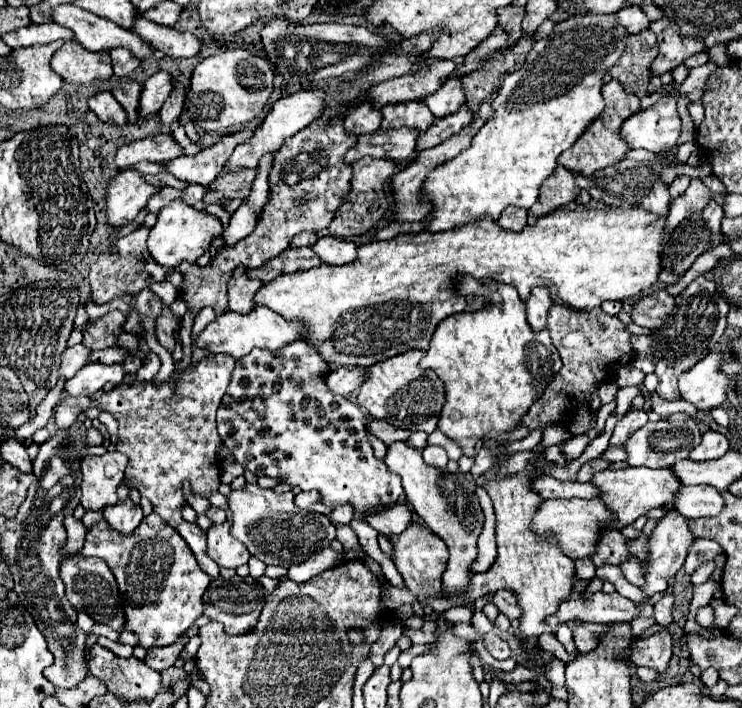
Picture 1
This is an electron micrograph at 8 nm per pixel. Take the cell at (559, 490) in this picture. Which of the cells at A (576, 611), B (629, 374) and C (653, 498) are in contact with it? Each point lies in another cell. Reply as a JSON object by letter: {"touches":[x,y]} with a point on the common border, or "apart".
{"A":"apart","B":"apart","C":{"touches":[597,487]}}

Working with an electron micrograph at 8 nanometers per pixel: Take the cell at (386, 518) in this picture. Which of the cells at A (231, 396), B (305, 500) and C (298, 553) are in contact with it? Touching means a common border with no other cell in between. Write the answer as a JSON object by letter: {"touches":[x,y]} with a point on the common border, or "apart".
{"A":{"touches":[371,509]},"B":"apart","C":"apart"}

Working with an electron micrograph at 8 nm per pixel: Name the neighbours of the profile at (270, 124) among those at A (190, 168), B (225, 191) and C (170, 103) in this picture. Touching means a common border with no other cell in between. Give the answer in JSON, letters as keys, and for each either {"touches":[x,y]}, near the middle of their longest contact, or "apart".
{"A":{"touches":[237,146]},"B":{"touches":[240,167]},"C":"apart"}

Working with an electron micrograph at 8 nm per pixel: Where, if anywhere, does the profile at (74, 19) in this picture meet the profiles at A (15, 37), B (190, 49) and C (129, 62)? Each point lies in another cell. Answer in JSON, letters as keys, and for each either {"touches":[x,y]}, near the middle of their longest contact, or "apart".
{"A":{"touches":[67,27]},"B":{"touches":[145,41]},"C":{"touches":[128,50]}}

